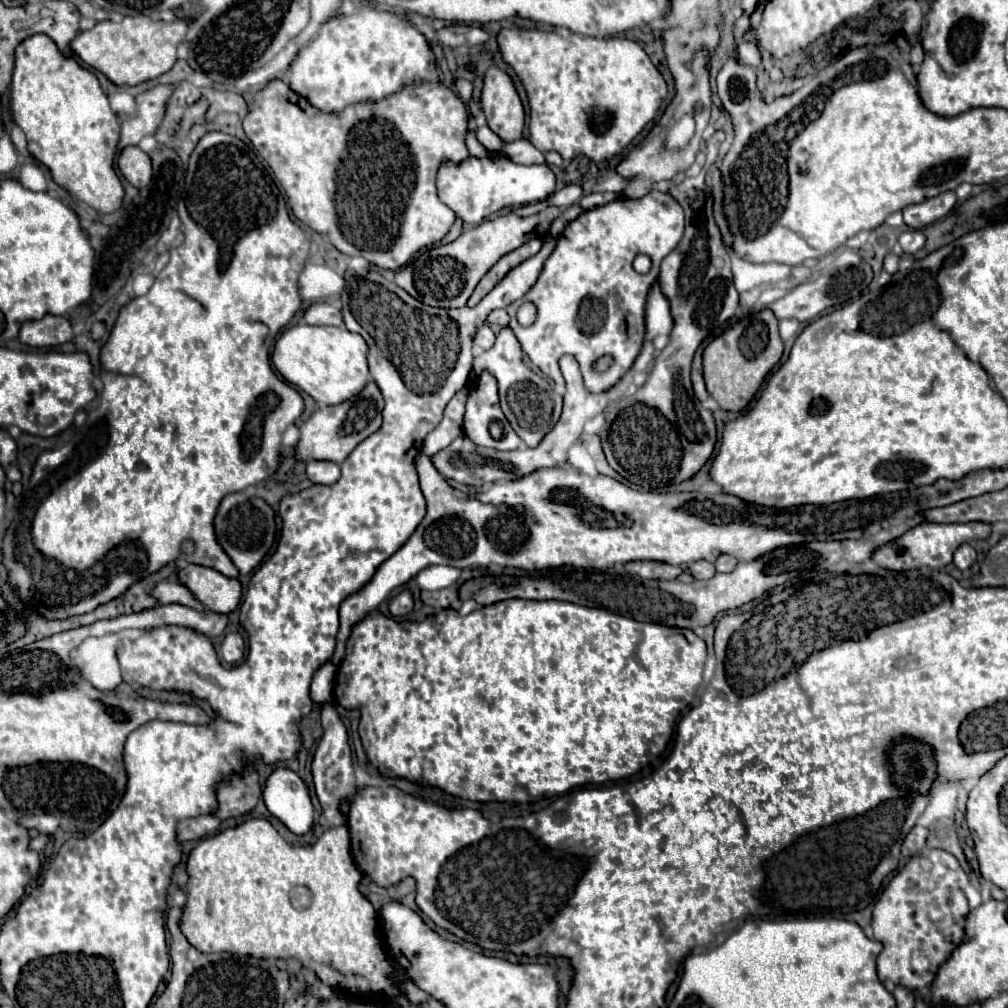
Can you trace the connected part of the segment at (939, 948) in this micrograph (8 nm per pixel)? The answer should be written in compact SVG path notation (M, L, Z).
M932 849L926 855L912 857L888 883L882 891L874 911L872 911L872 929L874 939L884 945L878 955L878 977L884 985L902 985L910 991L926 989L938 967L950 957L952 949L964 939L964 917L968 913L968 901L964 897L964 887L968 885L968 875L962 871L956 857L942 849Z

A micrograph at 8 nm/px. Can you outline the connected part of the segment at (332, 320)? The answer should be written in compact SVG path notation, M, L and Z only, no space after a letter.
M314 303L314 305L310 305L304 311L304 321L308 325L336 325L336 327L344 327L340 309L330 305L330 303Z

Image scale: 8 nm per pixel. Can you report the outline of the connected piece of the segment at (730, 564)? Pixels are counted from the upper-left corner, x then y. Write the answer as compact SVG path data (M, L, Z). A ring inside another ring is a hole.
M720 555L718 559L716 559L716 571L718 573L730 573L732 569L734 569L734 565L738 563L738 559L736 557L730 557L730 555Z

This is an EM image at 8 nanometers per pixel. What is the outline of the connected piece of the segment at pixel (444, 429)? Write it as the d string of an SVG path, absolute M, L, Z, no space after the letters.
M462 387L446 405L444 409L444 417L438 423L438 427L434 431L430 431L426 435L422 453L432 457L434 453L438 453L440 449L448 447L458 435L462 435L462 417L464 417L464 403L468 397L468 387Z

